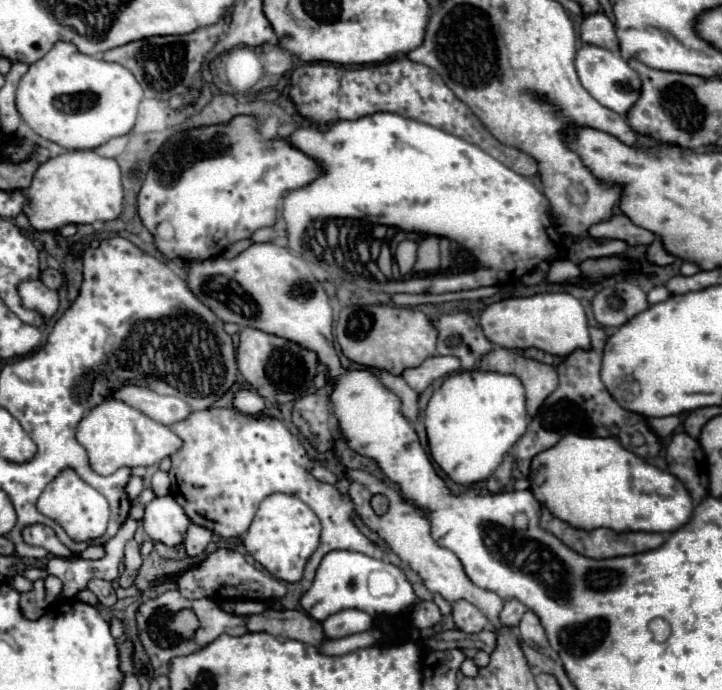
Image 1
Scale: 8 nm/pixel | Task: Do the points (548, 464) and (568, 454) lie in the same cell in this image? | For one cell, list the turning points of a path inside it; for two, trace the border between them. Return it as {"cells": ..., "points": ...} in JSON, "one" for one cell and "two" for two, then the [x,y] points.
{"cells":"one","points":[[559,461]]}

